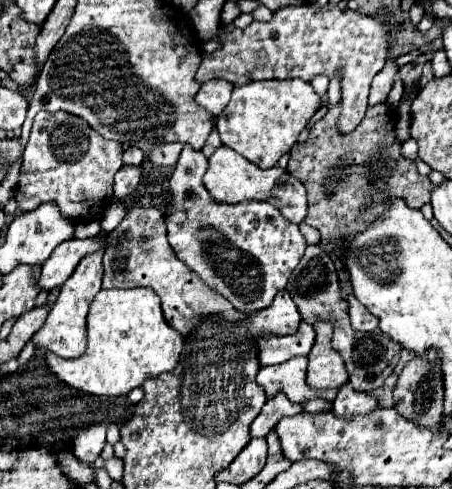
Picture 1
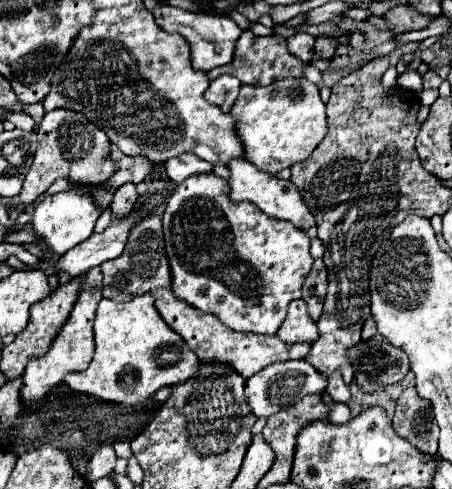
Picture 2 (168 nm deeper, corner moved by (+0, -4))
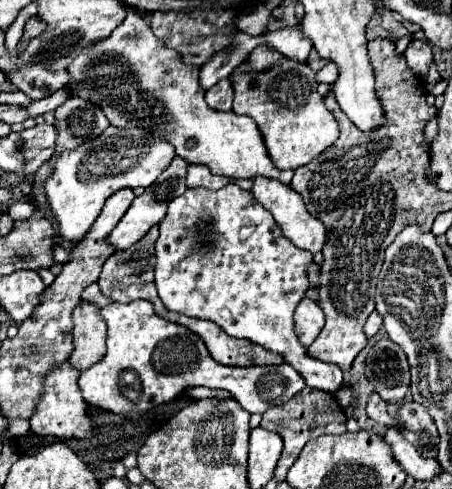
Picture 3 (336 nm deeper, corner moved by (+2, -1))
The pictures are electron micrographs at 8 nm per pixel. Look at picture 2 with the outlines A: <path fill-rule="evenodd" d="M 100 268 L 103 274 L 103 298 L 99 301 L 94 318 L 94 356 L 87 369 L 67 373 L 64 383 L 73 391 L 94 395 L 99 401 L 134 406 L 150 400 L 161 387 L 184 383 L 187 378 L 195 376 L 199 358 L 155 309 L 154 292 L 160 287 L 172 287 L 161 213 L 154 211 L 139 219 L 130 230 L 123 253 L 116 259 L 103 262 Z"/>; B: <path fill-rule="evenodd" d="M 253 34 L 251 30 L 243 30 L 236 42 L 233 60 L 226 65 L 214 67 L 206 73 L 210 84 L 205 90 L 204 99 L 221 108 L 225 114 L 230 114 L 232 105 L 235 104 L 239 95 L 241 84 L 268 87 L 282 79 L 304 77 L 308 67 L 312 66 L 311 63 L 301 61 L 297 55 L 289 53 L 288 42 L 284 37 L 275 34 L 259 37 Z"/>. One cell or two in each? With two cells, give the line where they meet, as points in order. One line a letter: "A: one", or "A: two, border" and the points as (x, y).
A: two, border (153, 293), (139, 293), (126, 301), (103, 298)
B: two, border (210, 82), (220, 74), (226, 73), (233, 74), (242, 83)

